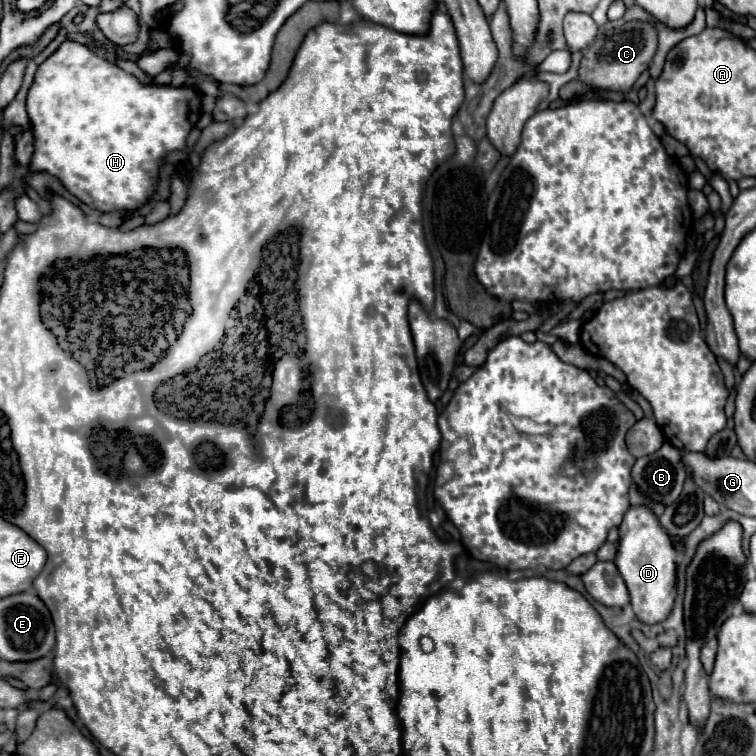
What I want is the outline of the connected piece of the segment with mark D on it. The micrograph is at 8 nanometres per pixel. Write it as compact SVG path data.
M630 508L620 524L620 540L616 554L616 568L622 574L630 592L630 604L636 618L644 624L658 624L668 618L676 598L676 564L670 536L660 526L658 518L646 508Z

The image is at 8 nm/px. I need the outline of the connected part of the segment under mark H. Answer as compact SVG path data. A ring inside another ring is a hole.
M64 42L36 72L34 84L28 92L26 98L26 108L28 108L28 116L30 116L30 124L34 128L34 154L32 154L32 170L46 170L54 176L58 176L62 180L62 184L68 188L70 194L74 194L78 200L84 200L84 204L94 206L100 212L114 212L114 210L134 210L138 206L142 206L154 192L154 182L158 176L158 166L162 164L162 156L174 150L180 150L186 146L186 136L192 130L196 116L200 114L200 94L194 88L172 88L172 86L142 86L132 74L126 74L124 70L120 70L118 66L98 58L92 50L88 50L84 44L78 42Z

